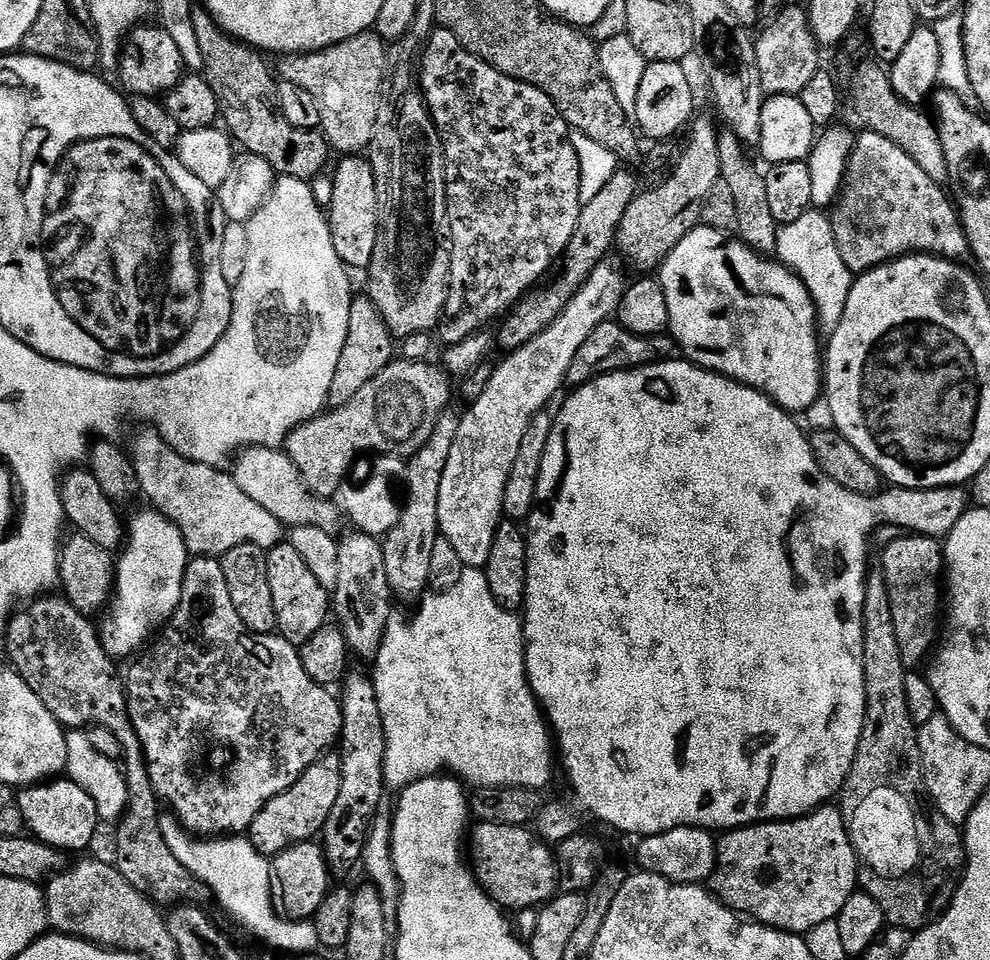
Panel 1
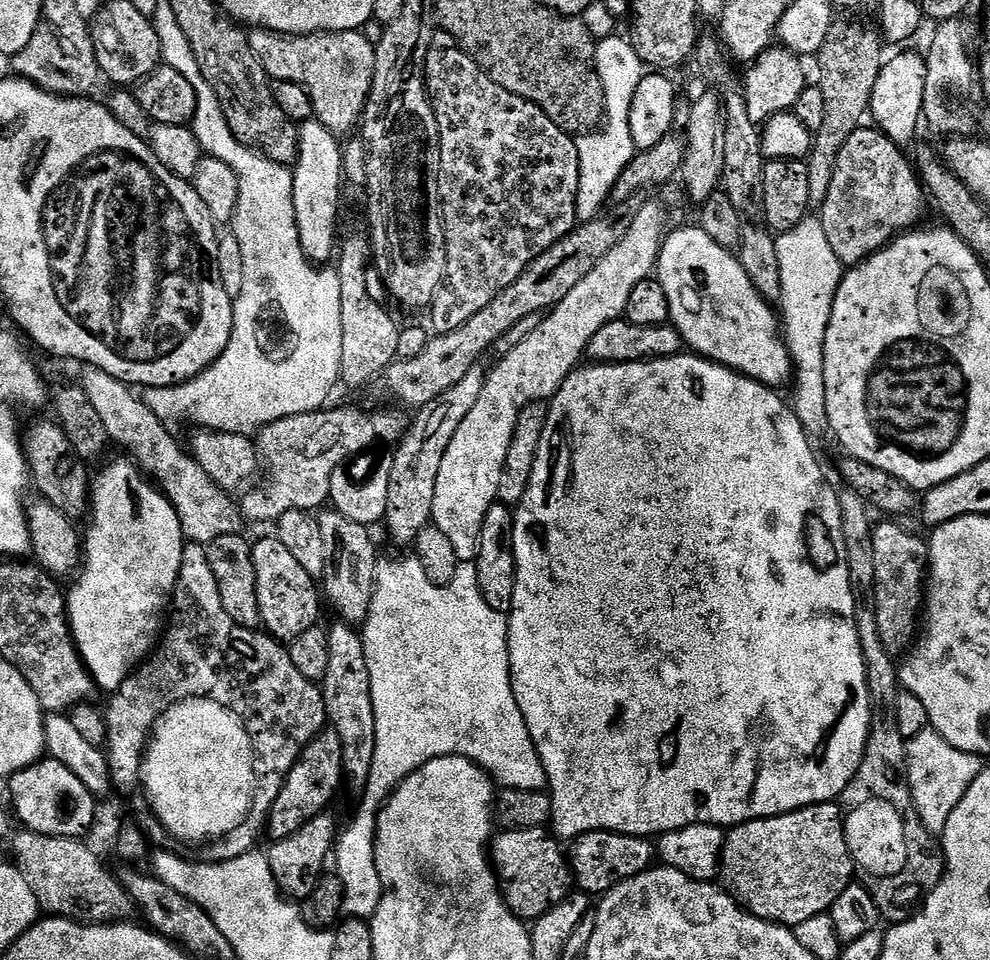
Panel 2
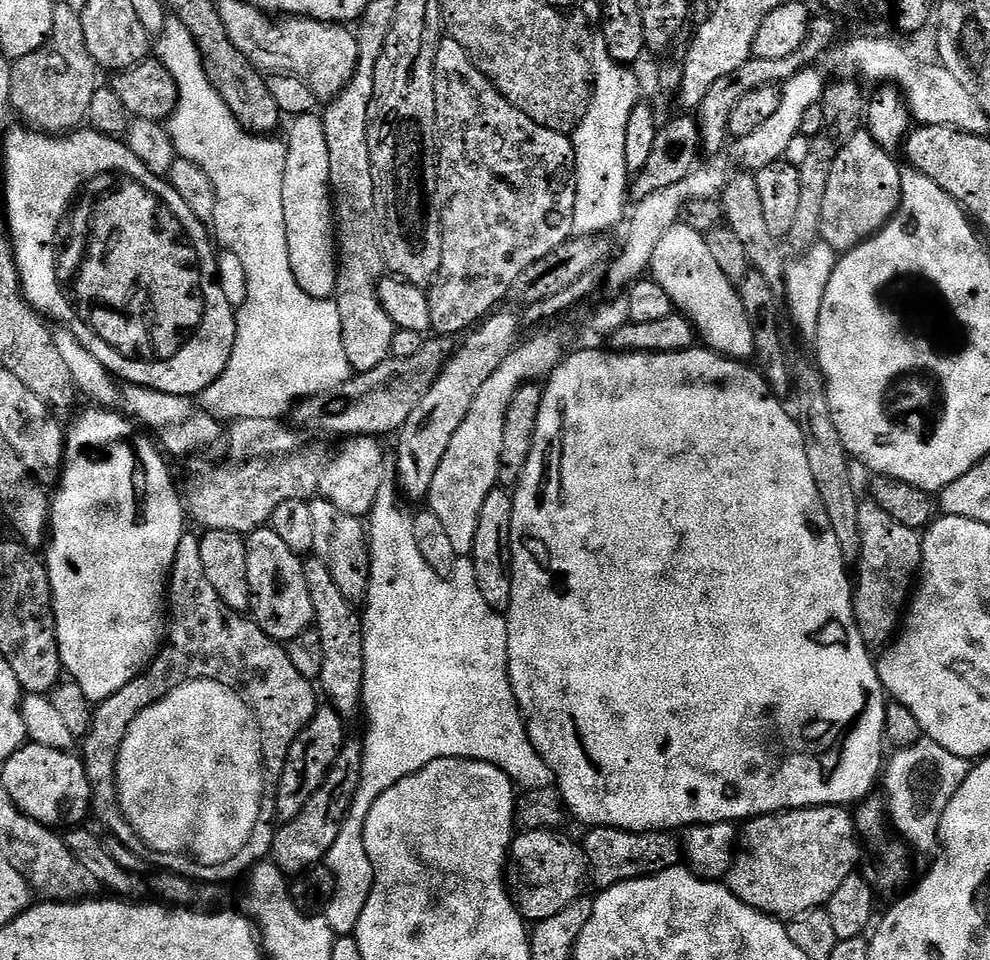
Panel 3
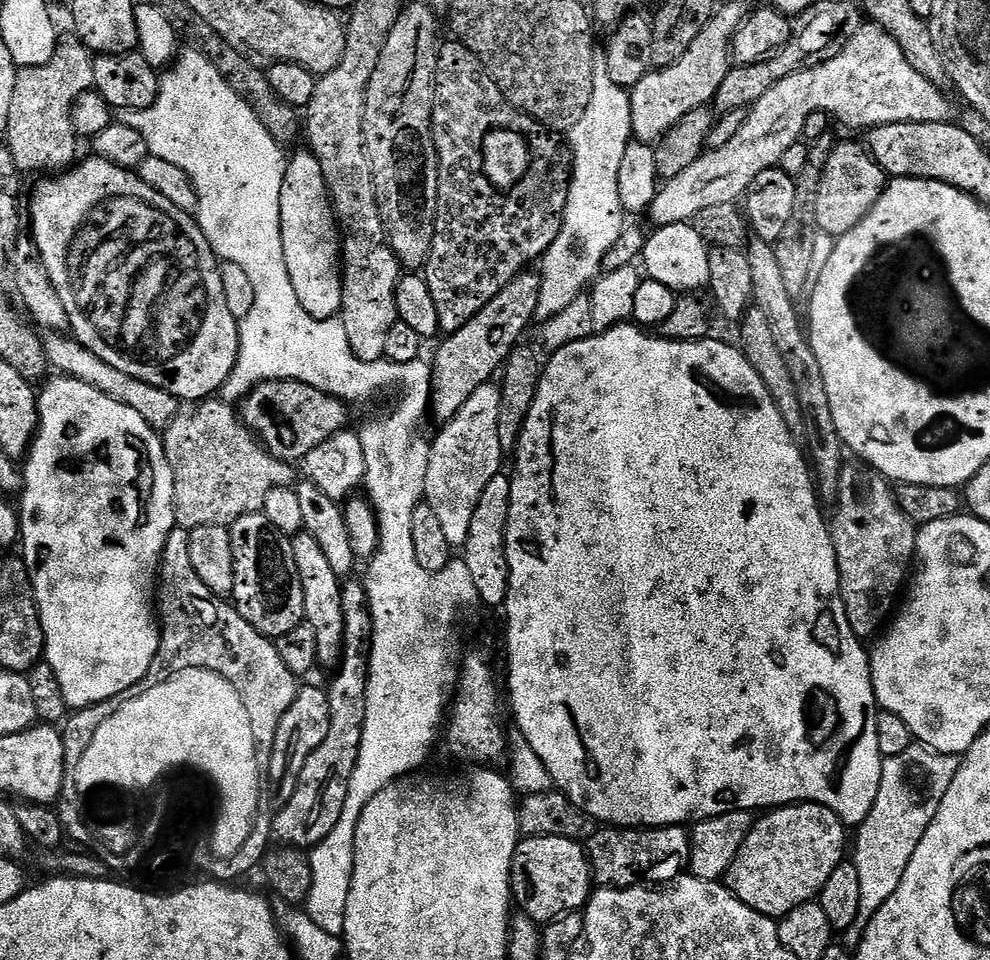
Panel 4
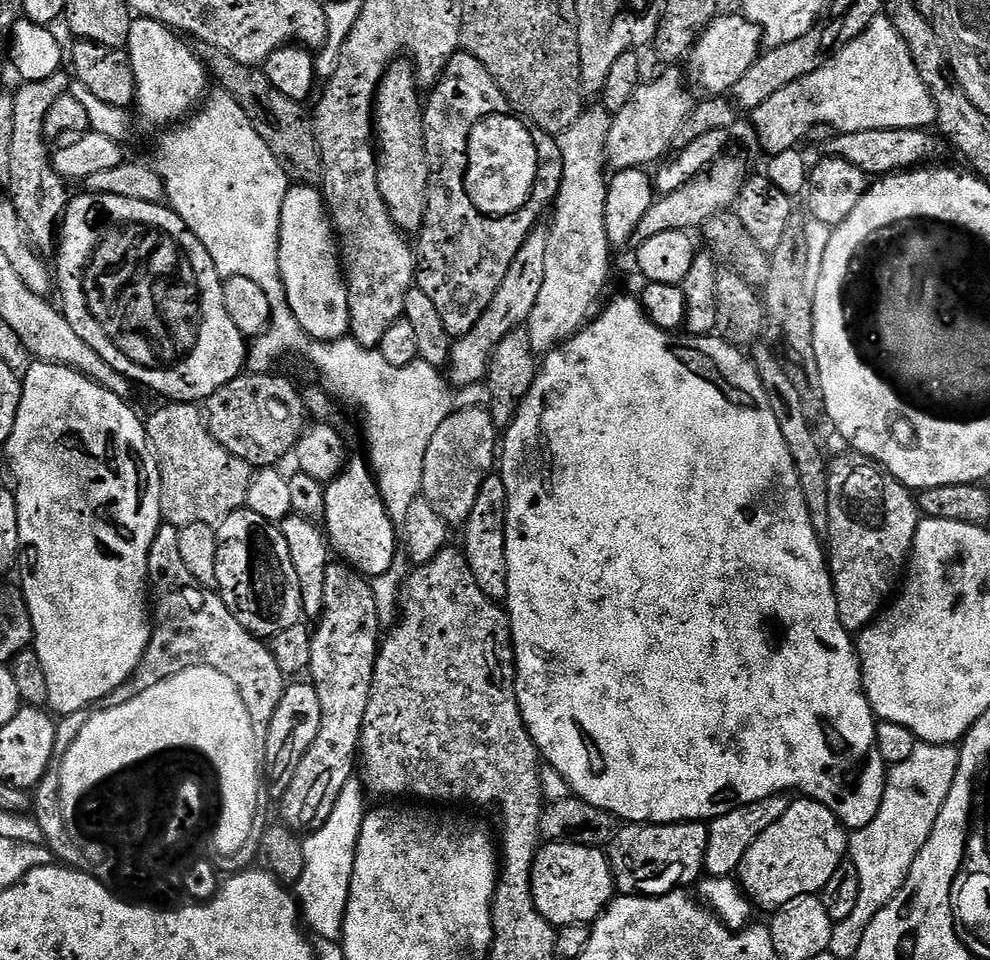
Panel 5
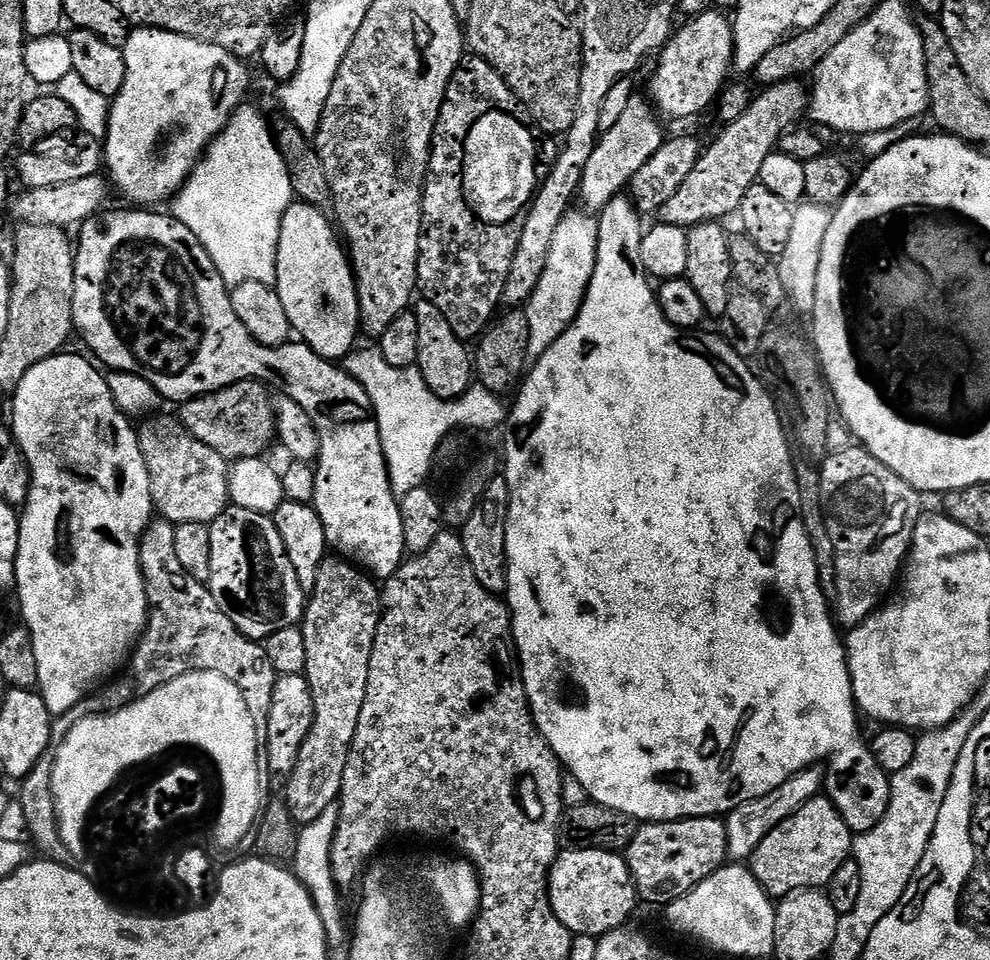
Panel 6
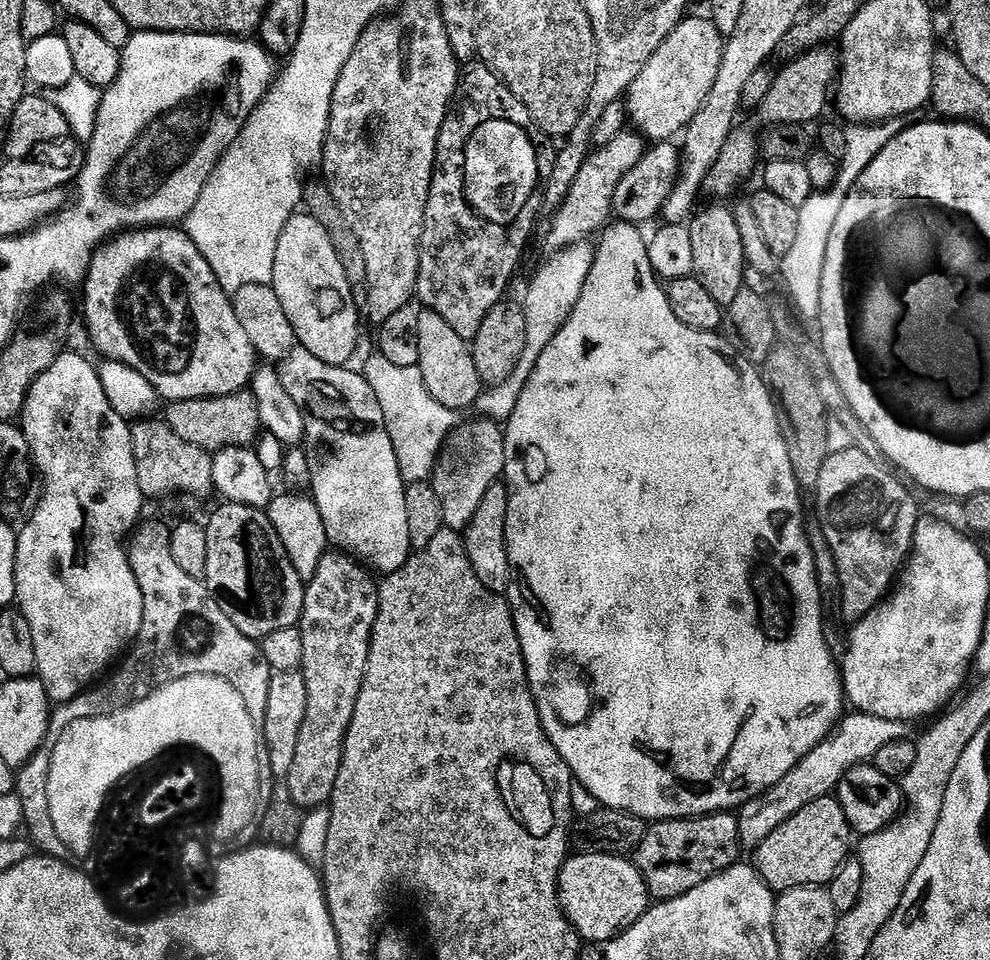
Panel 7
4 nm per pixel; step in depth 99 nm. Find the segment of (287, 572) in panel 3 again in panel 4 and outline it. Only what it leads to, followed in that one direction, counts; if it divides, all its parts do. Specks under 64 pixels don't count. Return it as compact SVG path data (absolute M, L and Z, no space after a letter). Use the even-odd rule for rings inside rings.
M263 511L251 512L230 525L234 546L234 606L258 630L269 638L290 634L304 619L304 591L298 565L294 562L294 546L283 532L266 518Z

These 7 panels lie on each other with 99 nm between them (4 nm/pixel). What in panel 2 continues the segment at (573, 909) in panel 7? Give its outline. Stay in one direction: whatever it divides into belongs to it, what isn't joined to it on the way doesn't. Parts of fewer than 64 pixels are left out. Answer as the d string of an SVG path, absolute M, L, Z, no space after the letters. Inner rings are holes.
M544 828L504 830L491 841L490 859L502 885L502 895L512 913L521 920L535 922L542 914L546 914L546 910L569 895L574 881L565 849L563 852L560 847L561 841Z

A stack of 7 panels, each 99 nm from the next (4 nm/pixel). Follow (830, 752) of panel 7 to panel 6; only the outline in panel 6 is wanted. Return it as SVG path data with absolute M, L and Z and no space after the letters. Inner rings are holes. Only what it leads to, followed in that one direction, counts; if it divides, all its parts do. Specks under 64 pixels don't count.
M819 767L803 768L798 774L794 774L778 790L766 794L762 798L754 798L750 802L742 802L734 811L727 813L724 825L726 826L726 846L728 847L728 860L732 862L751 861L754 850L762 843L762 838L774 830L786 818L790 818L806 802L810 802L815 796L821 795L826 780L820 777Z

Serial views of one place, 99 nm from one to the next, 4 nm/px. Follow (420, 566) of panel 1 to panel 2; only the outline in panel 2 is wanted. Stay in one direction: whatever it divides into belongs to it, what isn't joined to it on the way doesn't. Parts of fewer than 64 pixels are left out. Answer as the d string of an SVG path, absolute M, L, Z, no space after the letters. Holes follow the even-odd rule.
M477 366L458 382L458 386L450 386L446 394L438 394L434 402L415 413L416 421L407 425L404 439L395 445L396 456L391 457L390 494L388 495L388 536L396 544L411 545L418 538L423 528L432 524L434 510L434 486L438 486L438 469L442 467L442 458L446 458L446 446L450 446L450 438L454 438L458 426L462 426L462 418L470 414L474 402L478 402L478 394L482 394L482 386L486 375L485 369Z

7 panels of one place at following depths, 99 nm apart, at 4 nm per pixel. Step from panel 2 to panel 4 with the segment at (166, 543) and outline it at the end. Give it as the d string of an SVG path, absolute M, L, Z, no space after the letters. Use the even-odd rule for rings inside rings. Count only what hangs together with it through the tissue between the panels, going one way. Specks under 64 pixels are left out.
M60 374L55 378L57 380L49 379L43 385L45 388L41 387L38 392L40 424L22 464L24 486L19 497L20 504L18 503L19 539L22 544L24 540L22 559L32 579L32 593L36 595L36 608L40 611L44 631L44 660L54 670L58 686L62 686L62 698L66 698L69 709L79 710L115 701L115 696L123 697L131 693L135 684L143 685L144 675L150 670L150 662L154 662L154 654L158 654L160 645L157 604L160 559L166 550L166 538L170 538L178 525L174 502L174 474L164 453L161 433L152 428L146 418L142 418L142 414L137 414L135 410L130 410L130 406L124 406L114 398L106 398L102 390L94 390L94 386L86 386L86 382L75 380L73 376Z

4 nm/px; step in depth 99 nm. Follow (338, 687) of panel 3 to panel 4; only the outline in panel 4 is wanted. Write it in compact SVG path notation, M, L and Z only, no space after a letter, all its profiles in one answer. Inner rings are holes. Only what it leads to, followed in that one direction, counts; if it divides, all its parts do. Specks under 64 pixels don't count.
M303 531L291 537L294 546L294 562L298 565L298 574L302 578L302 590L304 591L304 619L313 624L318 634L318 648L321 661L339 661L342 656L344 644L344 611L342 610L342 578L334 574L330 562L326 559L326 553L322 546L318 546L318 538L314 538L309 532Z

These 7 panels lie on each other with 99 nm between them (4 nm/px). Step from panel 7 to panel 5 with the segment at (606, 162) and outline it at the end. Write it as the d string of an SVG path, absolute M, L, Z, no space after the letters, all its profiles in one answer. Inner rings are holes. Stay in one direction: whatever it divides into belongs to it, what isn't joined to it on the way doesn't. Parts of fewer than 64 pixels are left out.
M665 67L665 72L657 80L639 84L630 102L626 102L626 106L612 116L606 156L613 169L655 165L665 159L668 147L671 149L675 145L678 130L682 130L682 122L686 122L686 114L690 114L694 103L694 96L688 93L685 73L680 73L678 68Z

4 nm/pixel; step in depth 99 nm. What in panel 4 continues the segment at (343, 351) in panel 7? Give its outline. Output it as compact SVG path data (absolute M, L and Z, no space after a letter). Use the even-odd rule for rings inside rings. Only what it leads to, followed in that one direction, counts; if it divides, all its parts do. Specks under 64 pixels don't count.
M315 152L291 153L284 169L282 194L280 195L280 229L282 230L282 250L286 258L286 270L290 274L290 282L294 282L294 294L298 294L298 302L316 320L330 320L340 315L342 306L342 233L336 222L336 213L332 211L332 199L328 197L326 178L322 172L319 158Z

